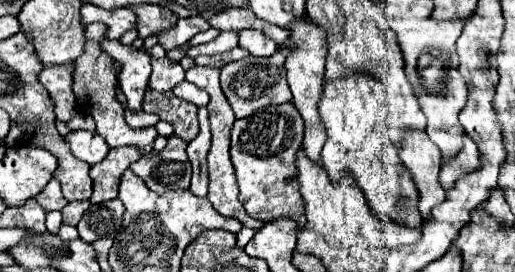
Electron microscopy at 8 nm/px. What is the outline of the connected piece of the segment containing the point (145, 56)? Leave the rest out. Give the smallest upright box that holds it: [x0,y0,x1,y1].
[104,40,152,112]

